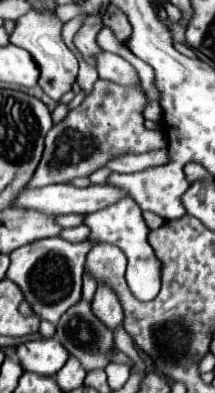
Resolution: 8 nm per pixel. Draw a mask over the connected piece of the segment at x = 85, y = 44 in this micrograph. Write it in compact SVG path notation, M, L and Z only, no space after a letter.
M88 16L86 20L84 20L84 24L82 24L82 28L76 32L76 36L74 36L74 46L82 52L82 56L84 56L84 60L88 62L88 64L92 64L94 66L94 54L100 54L102 50L100 50L100 46L96 44L96 34L98 34L98 30L102 28L102 20L100 20L100 16Z

